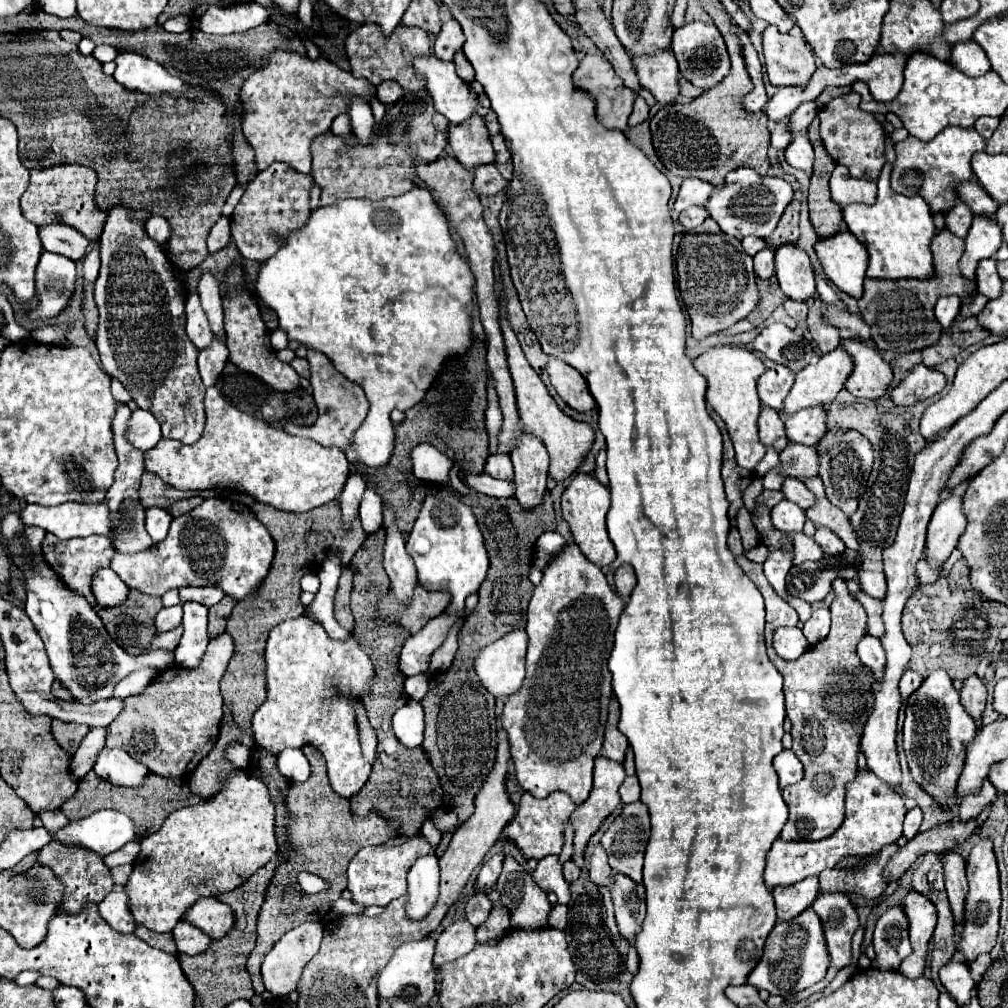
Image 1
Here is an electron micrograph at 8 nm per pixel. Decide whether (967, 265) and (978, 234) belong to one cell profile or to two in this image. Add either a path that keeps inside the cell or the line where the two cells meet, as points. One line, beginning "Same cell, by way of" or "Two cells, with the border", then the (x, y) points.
Same cell, by way of (976, 250)

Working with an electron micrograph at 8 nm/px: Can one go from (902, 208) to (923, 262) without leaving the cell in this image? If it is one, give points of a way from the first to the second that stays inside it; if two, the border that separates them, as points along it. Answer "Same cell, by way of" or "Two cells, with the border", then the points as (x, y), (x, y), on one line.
Same cell, by way of (915, 251)

